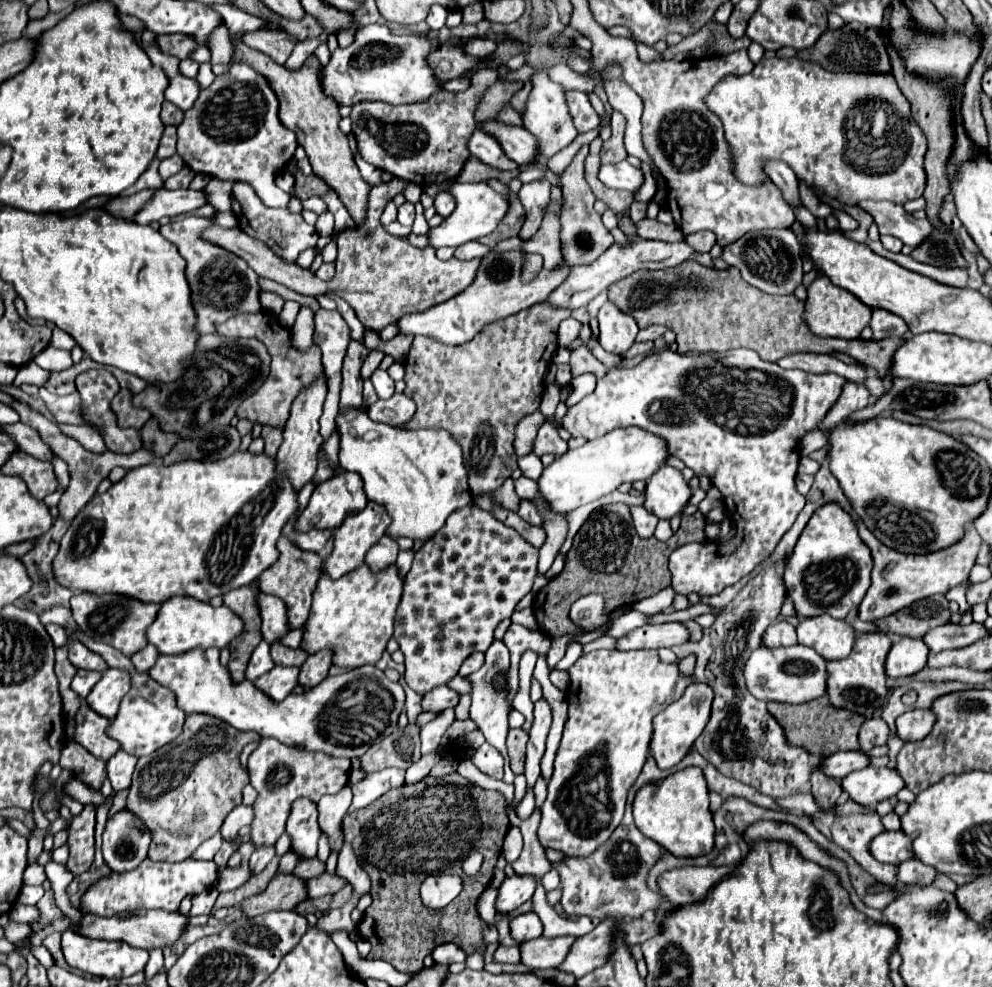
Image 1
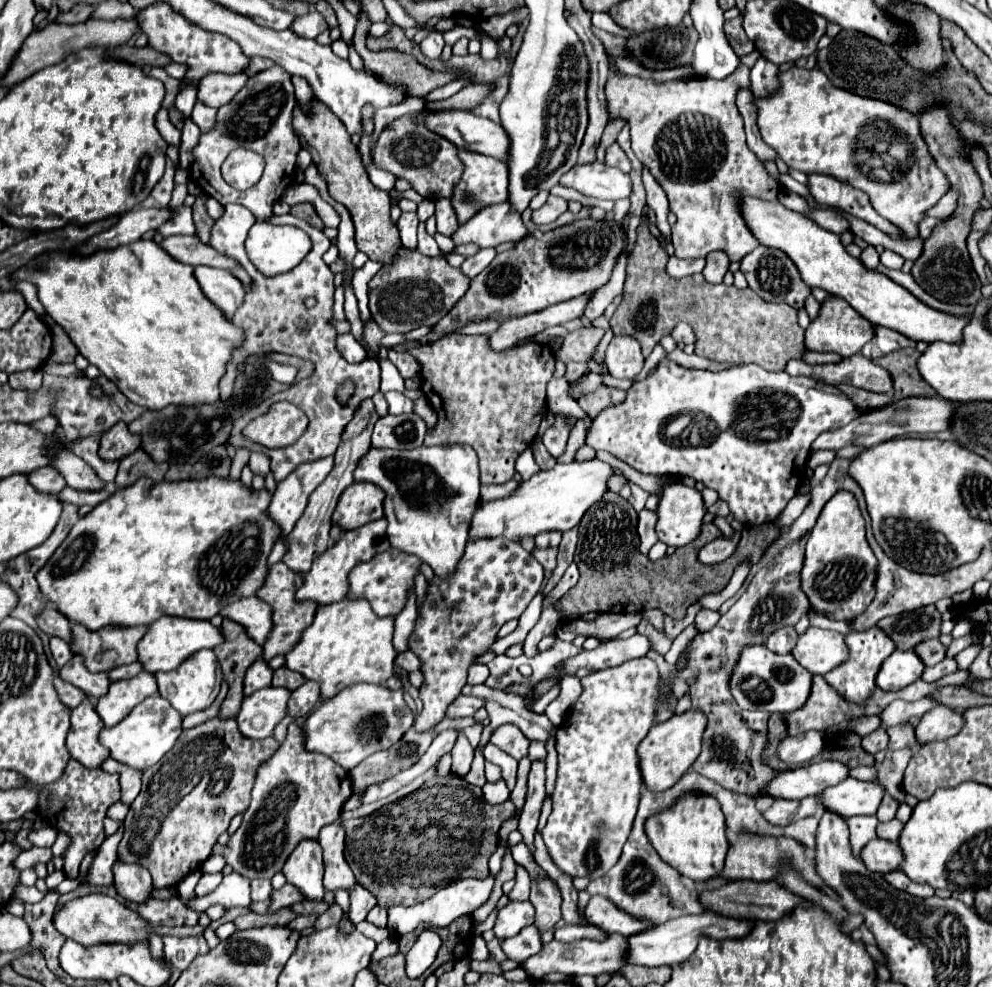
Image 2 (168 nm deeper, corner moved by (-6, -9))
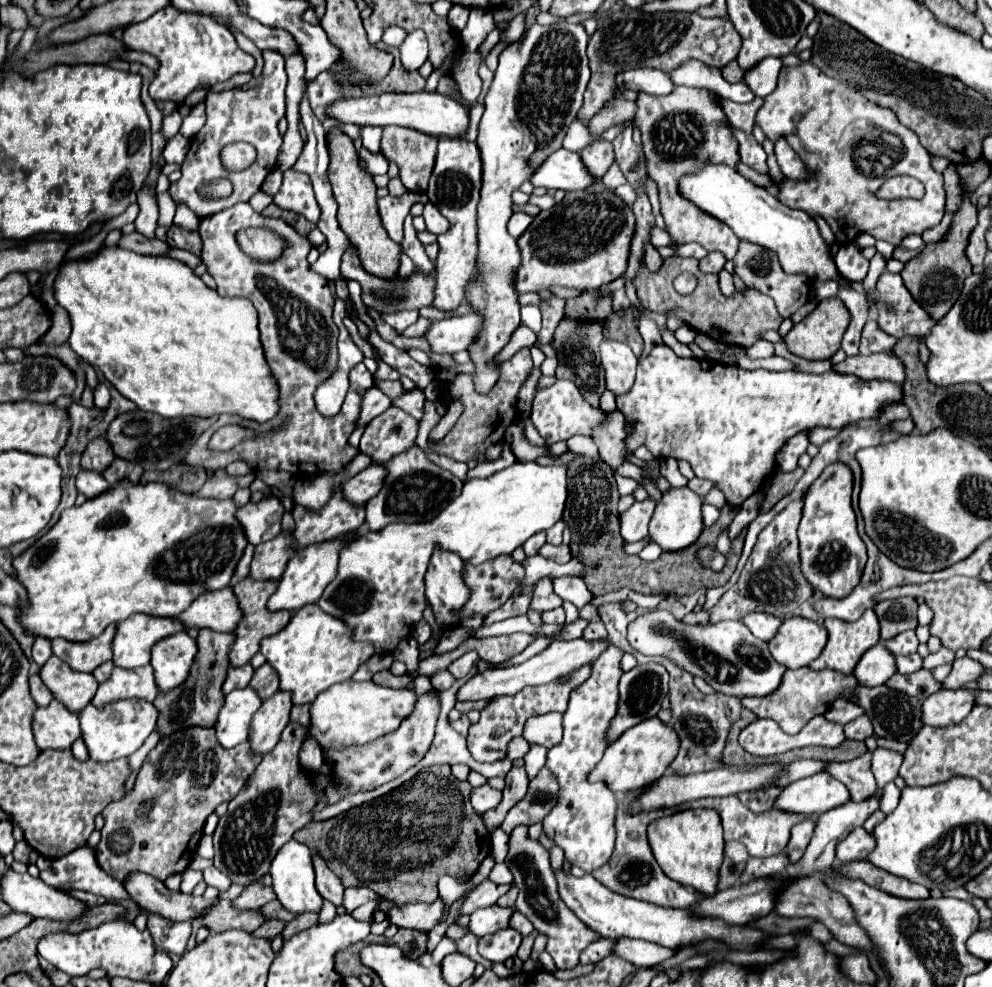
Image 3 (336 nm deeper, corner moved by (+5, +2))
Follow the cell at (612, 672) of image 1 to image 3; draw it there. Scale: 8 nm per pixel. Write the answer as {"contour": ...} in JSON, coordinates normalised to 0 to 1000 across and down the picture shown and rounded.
{"contour":[[[617,655],[613,657],[599,673],[593,689],[589,689],[579,701],[575,701],[573,717],[569,721],[569,748],[565,754],[552,760],[550,778],[558,782],[558,788],[563,790],[565,802],[563,802],[563,815],[548,827],[548,845],[569,861],[569,869],[591,883],[599,883],[599,879],[605,879],[611,875],[619,861],[619,849],[621,849],[621,804],[615,800],[615,796],[607,792],[595,792],[593,784],[601,778],[601,774],[607,770],[609,760],[615,756],[611,750],[613,738],[623,721],[623,691],[629,683],[625,671],[627,671],[629,659]]]}

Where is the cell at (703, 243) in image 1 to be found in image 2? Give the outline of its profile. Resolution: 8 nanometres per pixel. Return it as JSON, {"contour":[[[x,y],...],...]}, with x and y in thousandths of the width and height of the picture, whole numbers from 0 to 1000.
{"contour":[[[719,256],[719,258],[713,258],[713,268],[709,273],[709,279],[715,287],[727,287],[731,277],[735,275],[735,260],[731,256]]]}

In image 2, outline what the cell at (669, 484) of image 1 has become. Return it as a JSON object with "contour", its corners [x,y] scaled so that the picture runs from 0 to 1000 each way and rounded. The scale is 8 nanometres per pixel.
{"contour":[[[676,489],[668,495],[664,508],[662,542],[674,554],[691,554],[707,540],[713,516],[707,499],[689,489]]]}

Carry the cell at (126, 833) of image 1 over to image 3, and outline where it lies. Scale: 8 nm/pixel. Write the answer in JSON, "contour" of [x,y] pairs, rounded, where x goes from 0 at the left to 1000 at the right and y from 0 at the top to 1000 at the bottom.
{"contour":[[[135,883],[135,888],[127,888],[123,896],[141,920],[175,934],[194,932],[202,928],[212,916],[216,916],[214,912],[206,912],[204,908],[196,910],[192,906],[171,904],[161,892],[155,892],[155,888],[147,888],[145,883]]]}

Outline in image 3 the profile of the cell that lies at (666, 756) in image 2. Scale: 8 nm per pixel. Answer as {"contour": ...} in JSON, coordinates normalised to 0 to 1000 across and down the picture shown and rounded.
{"contour":[[[663,725],[651,727],[649,732],[633,738],[621,752],[617,752],[611,758],[607,770],[595,782],[595,790],[597,792],[607,790],[619,802],[649,798],[669,786],[671,778],[677,774],[681,764],[683,764],[683,744],[679,742],[679,738],[675,738],[675,734],[669,734]]]}

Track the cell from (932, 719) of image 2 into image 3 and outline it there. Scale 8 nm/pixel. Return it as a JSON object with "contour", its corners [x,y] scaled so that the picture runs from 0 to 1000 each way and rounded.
{"contour":[[[974,697],[948,699],[929,711],[929,734],[958,736],[970,732],[982,715],[982,705]]]}

